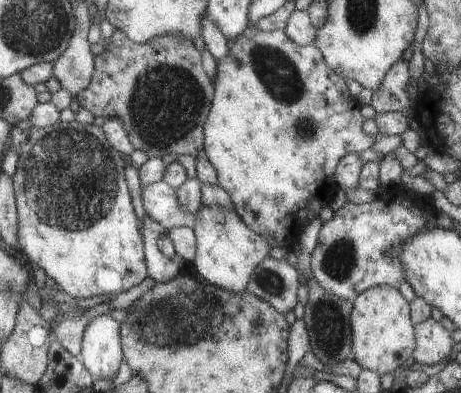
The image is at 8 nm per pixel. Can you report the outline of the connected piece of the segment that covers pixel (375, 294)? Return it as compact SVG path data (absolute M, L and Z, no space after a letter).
M379 285L362 291L353 301L351 312L354 359L363 369L384 375L394 373L415 349L410 303L396 287Z

